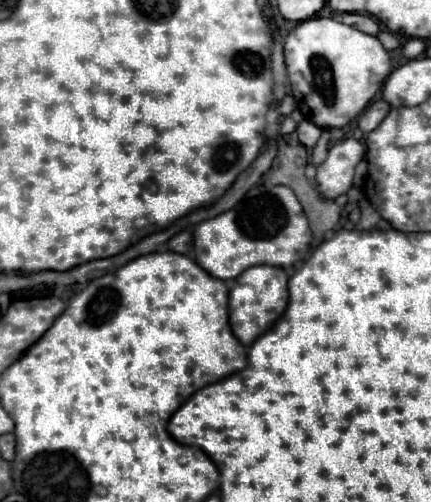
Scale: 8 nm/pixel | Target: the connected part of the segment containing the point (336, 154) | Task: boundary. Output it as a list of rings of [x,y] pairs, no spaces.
[[[355,138],[337,142],[329,150],[327,160],[317,168],[319,192],[329,200],[345,194],[353,186],[355,166],[363,160],[363,156],[365,156],[363,142]]]

